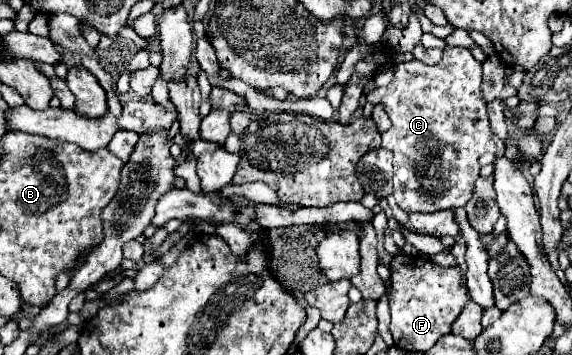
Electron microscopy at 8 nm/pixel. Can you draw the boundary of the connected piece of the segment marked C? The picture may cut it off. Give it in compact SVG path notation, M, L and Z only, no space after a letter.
M446 47L436 65L426 65L416 59L394 67L394 79L386 87L378 87L366 95L372 105L382 105L392 127L382 133L382 147L394 155L394 199L406 213L432 213L450 207L464 207L474 191L480 175L478 159L484 153L504 153L504 141L490 129L486 101L482 99L482 65L464 47Z

